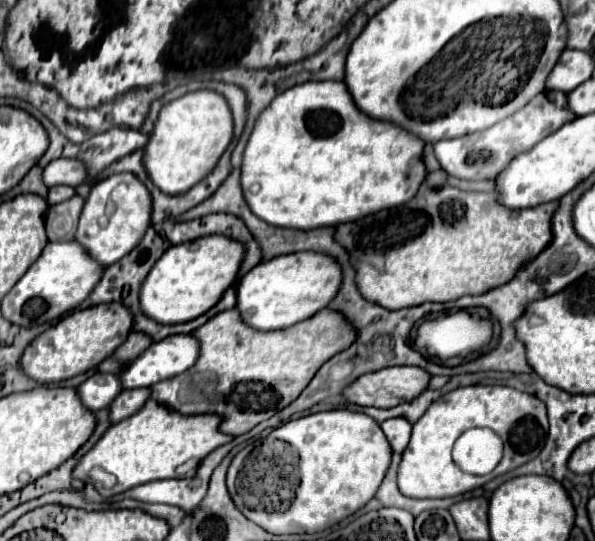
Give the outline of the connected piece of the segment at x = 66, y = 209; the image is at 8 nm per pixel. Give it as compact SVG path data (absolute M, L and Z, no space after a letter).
M74 195L70 201L50 205L46 211L46 233L48 241L72 241L78 225L84 199Z

